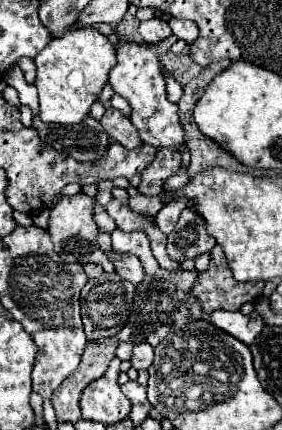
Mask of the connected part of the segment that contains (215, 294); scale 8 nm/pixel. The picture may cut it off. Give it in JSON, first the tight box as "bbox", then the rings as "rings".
{"bbox":[192,245,262,313],"rings":[[[214,245],[214,249],[210,251],[210,265],[206,271],[198,273],[192,293],[200,299],[204,313],[212,313],[214,309],[238,311],[246,301],[260,297],[262,289],[262,281],[234,281],[222,247]]]}

